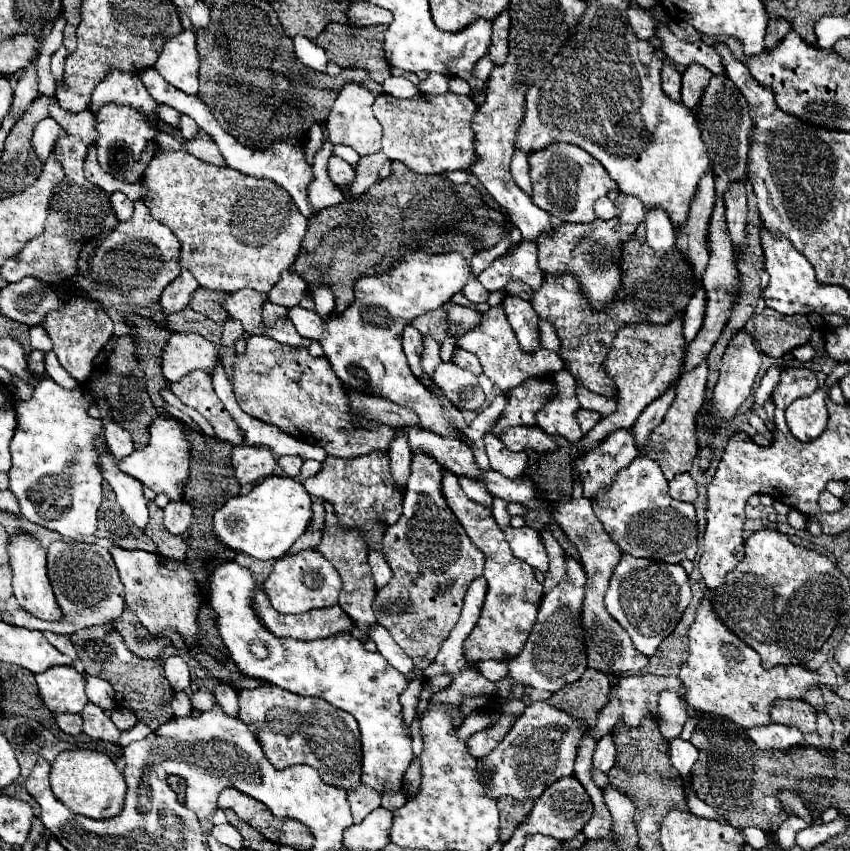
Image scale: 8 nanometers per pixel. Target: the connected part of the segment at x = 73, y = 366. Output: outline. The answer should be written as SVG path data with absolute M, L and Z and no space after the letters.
M66 296L66 308L60 312L50 312L46 316L44 328L50 332L54 352L62 368L66 368L66 372L70 372L70 376L74 376L78 384L88 380L88 376L92 374L92 360L98 356L98 352L104 348L114 332L112 320L104 312L104 308L98 302L88 302L80 296Z

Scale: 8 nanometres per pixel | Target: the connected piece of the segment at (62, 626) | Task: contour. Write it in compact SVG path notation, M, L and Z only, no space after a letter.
M52 542L48 548L48 576L56 600L64 612L60 622L50 622L32 616L24 610L14 612L14 624L32 630L50 630L56 634L74 634L82 628L110 624L124 610L124 590L108 550L86 542Z

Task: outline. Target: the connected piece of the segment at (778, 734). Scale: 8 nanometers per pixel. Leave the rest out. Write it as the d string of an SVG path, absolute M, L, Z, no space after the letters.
M766 724L746 731L750 740L756 744L758 750L786 750L792 746L802 746L804 736L796 728L786 728L782 724Z

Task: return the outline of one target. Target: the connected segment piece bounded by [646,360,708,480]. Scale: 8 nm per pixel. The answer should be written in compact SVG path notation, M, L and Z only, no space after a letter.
M704 360L702 364L698 364L698 368L684 372L678 380L676 388L676 398L670 404L662 424L650 434L648 442L646 442L646 456L656 460L666 476L666 480L672 480L676 474L680 472L688 472L692 468L694 456L698 452L698 442L696 442L696 426L694 426L694 418L698 414L698 410L704 404L704 392L706 392L706 376L708 376L708 362Z

